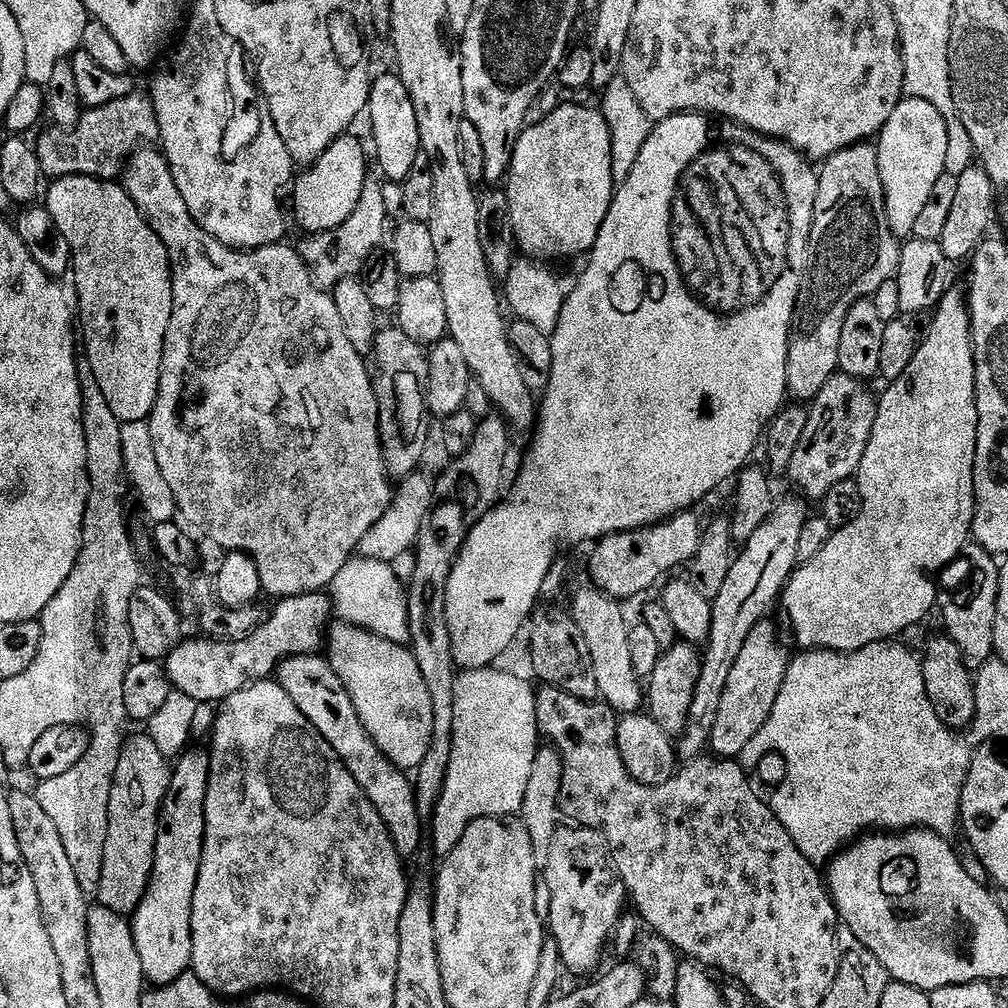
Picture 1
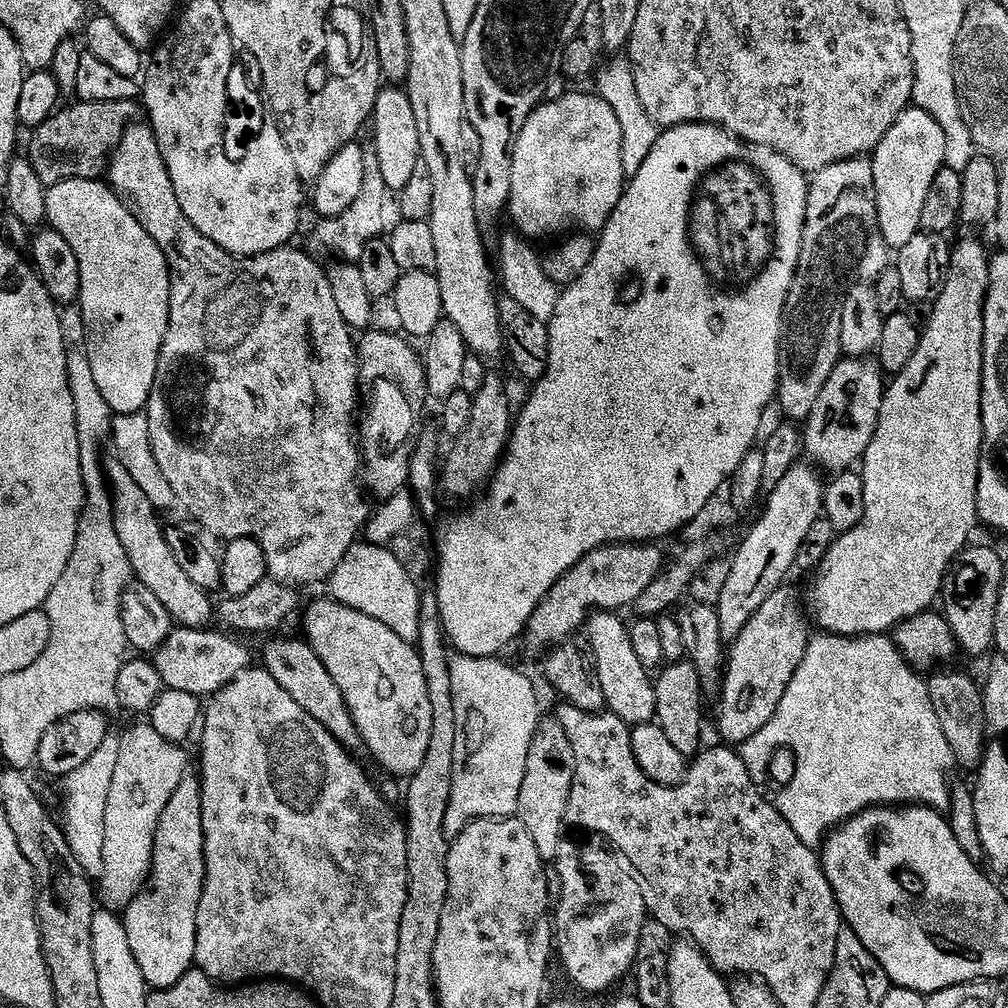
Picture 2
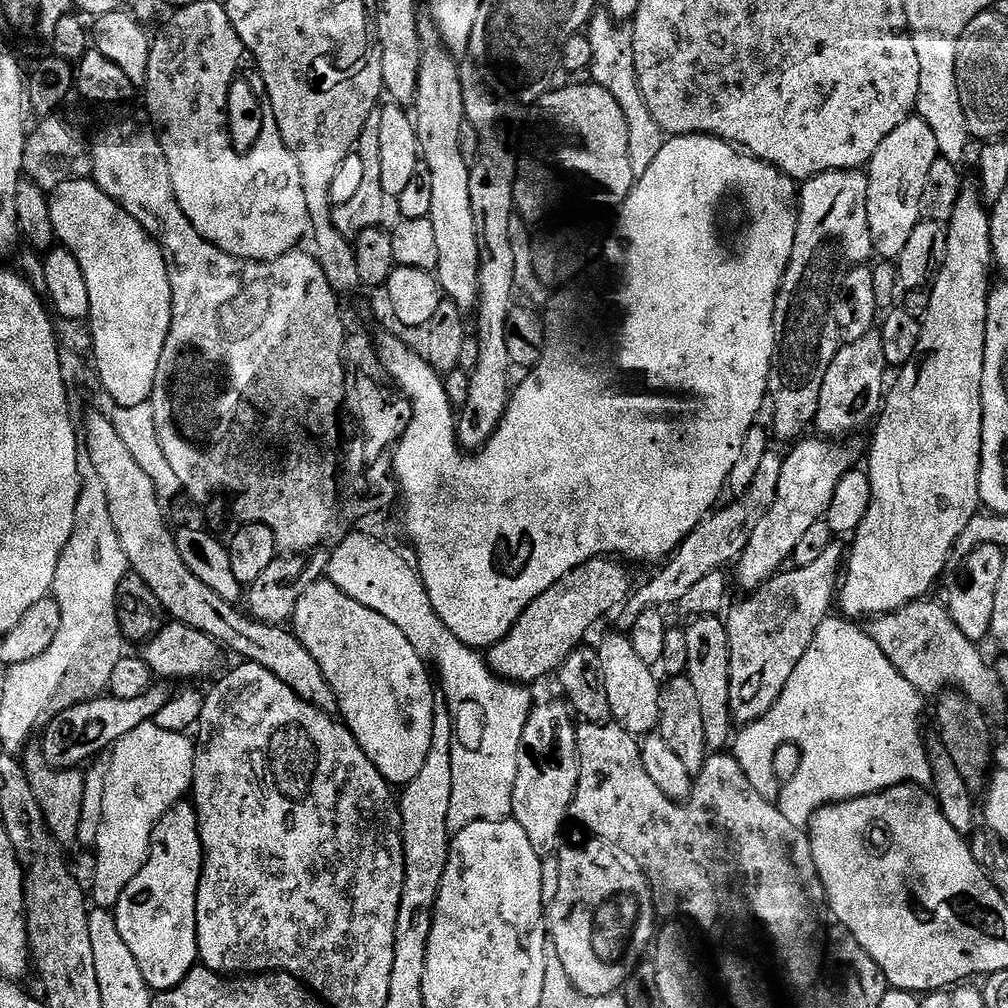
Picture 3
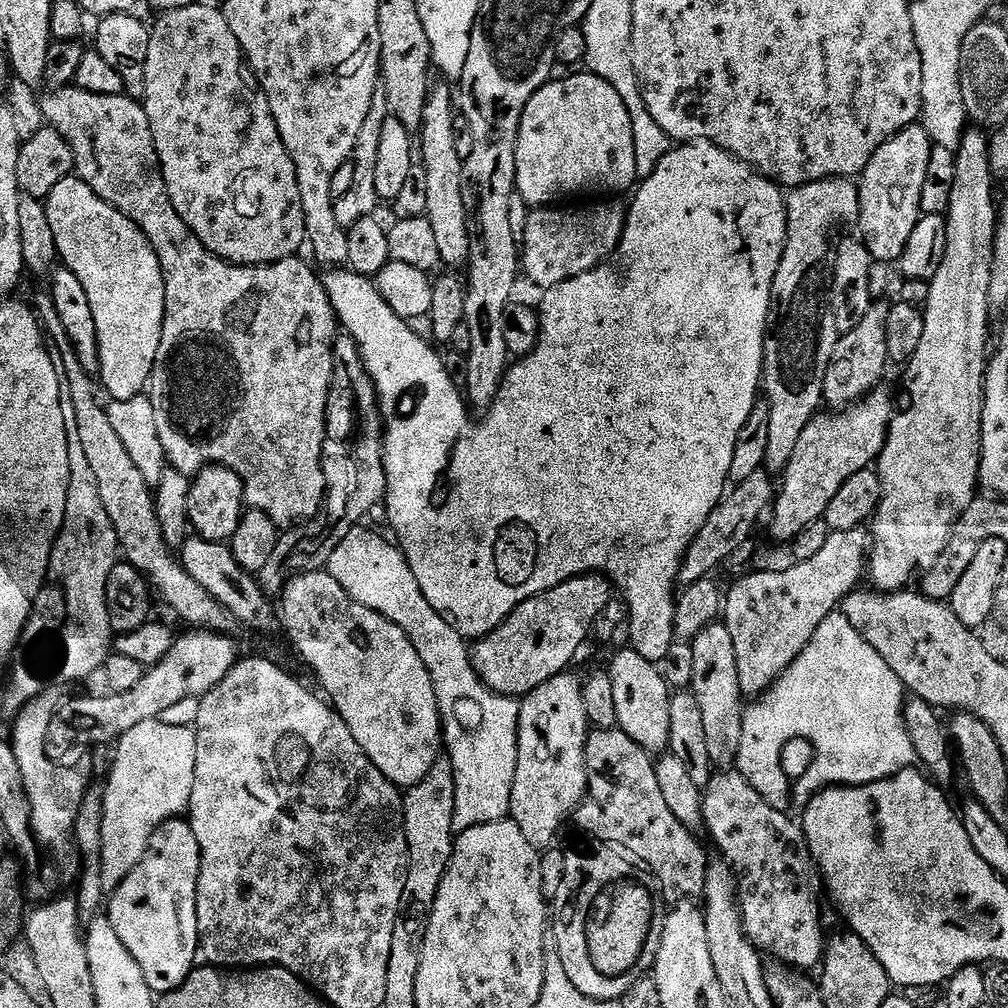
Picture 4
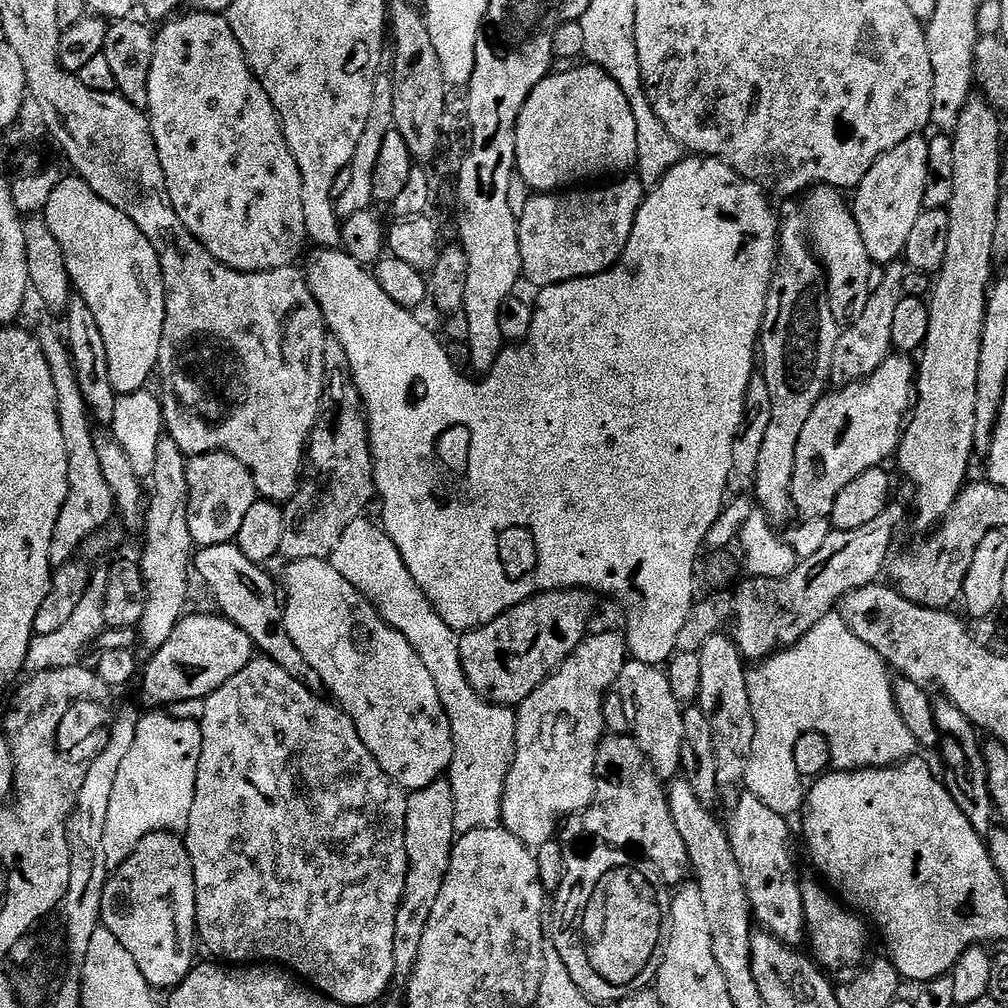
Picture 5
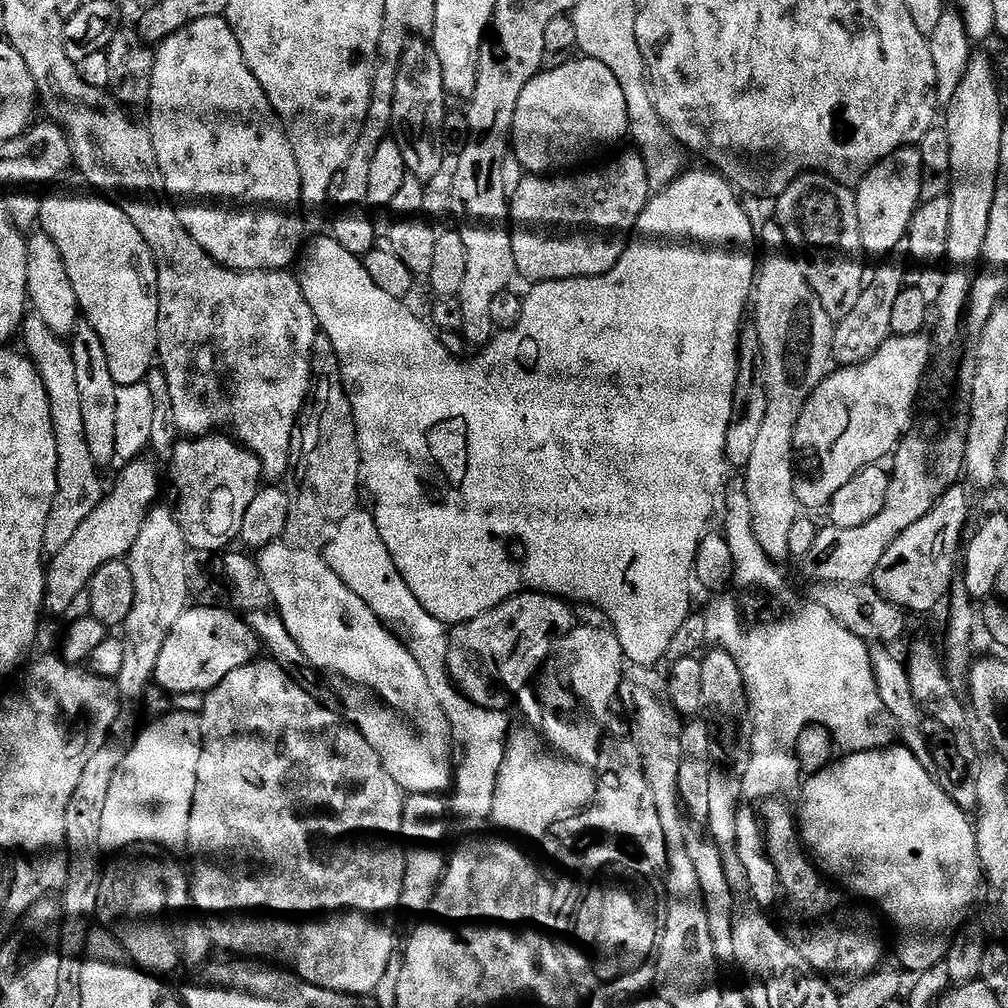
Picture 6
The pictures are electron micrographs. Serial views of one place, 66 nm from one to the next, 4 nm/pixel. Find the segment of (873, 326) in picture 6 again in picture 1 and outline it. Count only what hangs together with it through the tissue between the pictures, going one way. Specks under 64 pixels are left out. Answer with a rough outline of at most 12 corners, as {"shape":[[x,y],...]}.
{"shape":[[837,374],[786,473],[809,501],[853,479],[878,403]]}

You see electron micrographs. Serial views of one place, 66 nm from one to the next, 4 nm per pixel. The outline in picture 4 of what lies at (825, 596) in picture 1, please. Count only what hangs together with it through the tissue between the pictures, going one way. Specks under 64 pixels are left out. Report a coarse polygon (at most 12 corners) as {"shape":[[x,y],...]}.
{"shape":[[965,131],[946,254],[880,452],[867,575],[938,562],[977,497],[998,203]]}

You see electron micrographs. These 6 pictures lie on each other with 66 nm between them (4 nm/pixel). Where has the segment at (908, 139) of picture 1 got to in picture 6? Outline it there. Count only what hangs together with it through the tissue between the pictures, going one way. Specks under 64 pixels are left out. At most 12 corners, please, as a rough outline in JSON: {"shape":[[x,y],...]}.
{"shape":[[919,147],[899,148],[855,189],[869,257],[905,243],[922,201]]}

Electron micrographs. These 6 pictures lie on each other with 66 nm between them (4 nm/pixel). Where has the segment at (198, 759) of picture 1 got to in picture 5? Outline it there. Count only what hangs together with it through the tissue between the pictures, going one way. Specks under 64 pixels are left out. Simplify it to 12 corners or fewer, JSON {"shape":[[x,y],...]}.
{"shape":[[177,833],[115,865],[100,922],[154,990],[198,949],[194,866]]}

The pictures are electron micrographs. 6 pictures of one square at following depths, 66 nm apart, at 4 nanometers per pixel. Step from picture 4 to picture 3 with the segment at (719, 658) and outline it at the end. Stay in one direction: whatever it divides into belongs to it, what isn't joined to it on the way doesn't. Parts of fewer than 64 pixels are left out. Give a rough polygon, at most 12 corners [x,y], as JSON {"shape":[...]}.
{"shape":[[720,616],[686,628],[687,677],[720,754],[734,739],[730,642]]}

